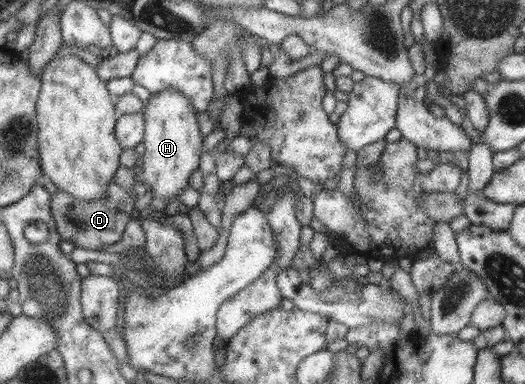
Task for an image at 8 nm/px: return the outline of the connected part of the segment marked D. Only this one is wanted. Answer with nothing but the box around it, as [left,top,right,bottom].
[52,182,142,250]

